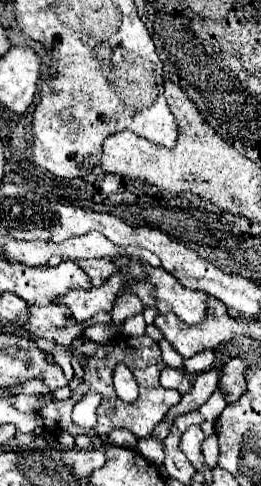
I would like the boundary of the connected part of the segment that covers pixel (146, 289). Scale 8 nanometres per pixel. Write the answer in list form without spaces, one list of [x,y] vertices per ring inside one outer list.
[[[144,264],[146,280],[128,286],[146,306],[156,306],[160,312],[172,312],[186,324],[202,324],[208,312],[208,294],[184,288],[164,268]]]

